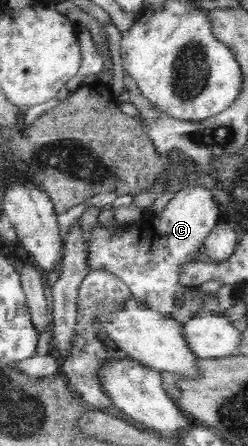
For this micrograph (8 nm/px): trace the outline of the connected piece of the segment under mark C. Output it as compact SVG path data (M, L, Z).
M187 185L176 192L175 197L165 205L165 209L161 213L145 211L139 219L126 224L112 223L106 226L96 222L87 237L87 269L89 272L110 273L127 285L132 297L139 304L171 318L173 313L179 313L179 309L183 309L181 295L187 291L187 286L179 283L183 265L199 262L201 247L220 218L219 207L209 189L205 189L203 186Z

